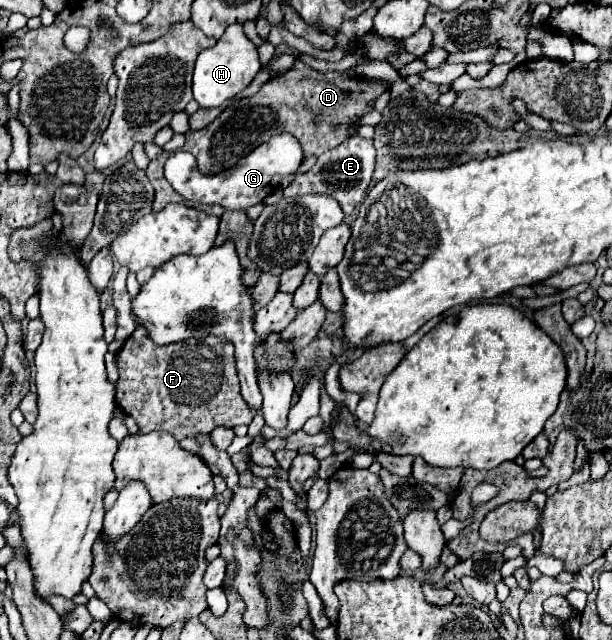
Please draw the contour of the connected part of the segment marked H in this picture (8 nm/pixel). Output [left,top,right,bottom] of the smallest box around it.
[194,22,262,108]

